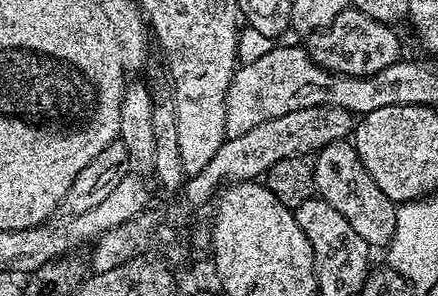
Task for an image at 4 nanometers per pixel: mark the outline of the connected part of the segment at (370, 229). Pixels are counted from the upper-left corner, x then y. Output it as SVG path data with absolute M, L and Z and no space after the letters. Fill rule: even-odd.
M350 139L329 142L329 146L314 153L313 178L318 199L329 202L329 206L333 206L333 210L337 210L337 214L341 214L341 218L345 218L372 249L386 249L397 226L397 204L388 198L381 186L377 186L377 182L373 182Z

